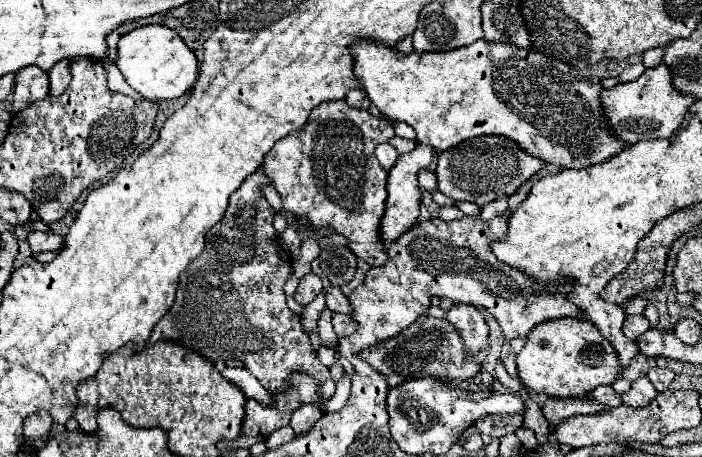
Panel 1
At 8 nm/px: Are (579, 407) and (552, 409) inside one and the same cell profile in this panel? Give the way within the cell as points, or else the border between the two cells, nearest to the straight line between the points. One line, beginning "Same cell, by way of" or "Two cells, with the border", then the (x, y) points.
Same cell, by way of (566, 413)

